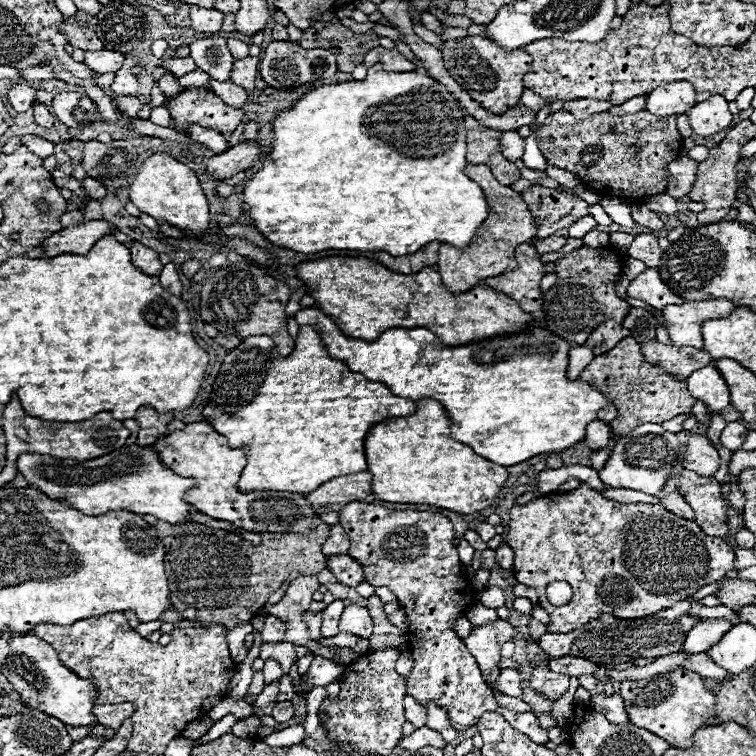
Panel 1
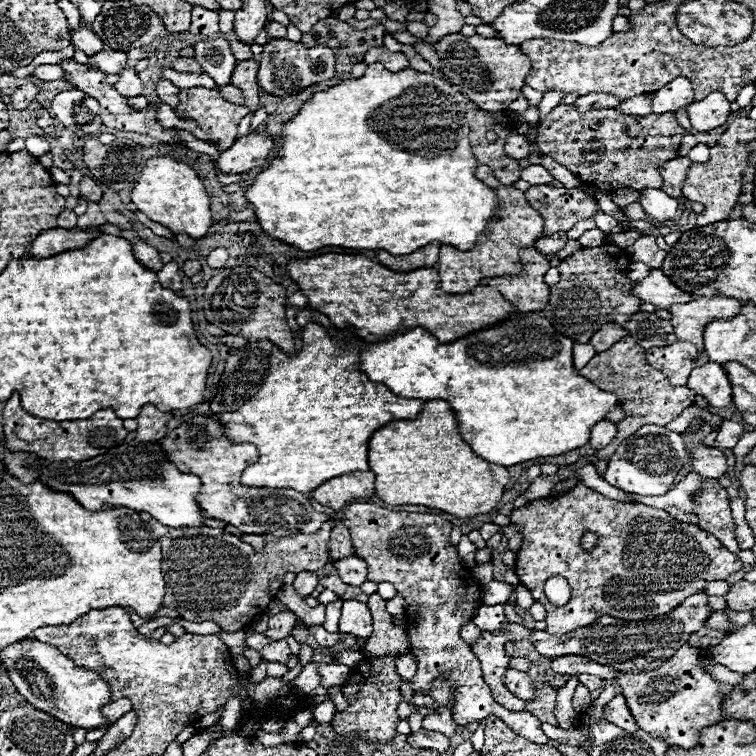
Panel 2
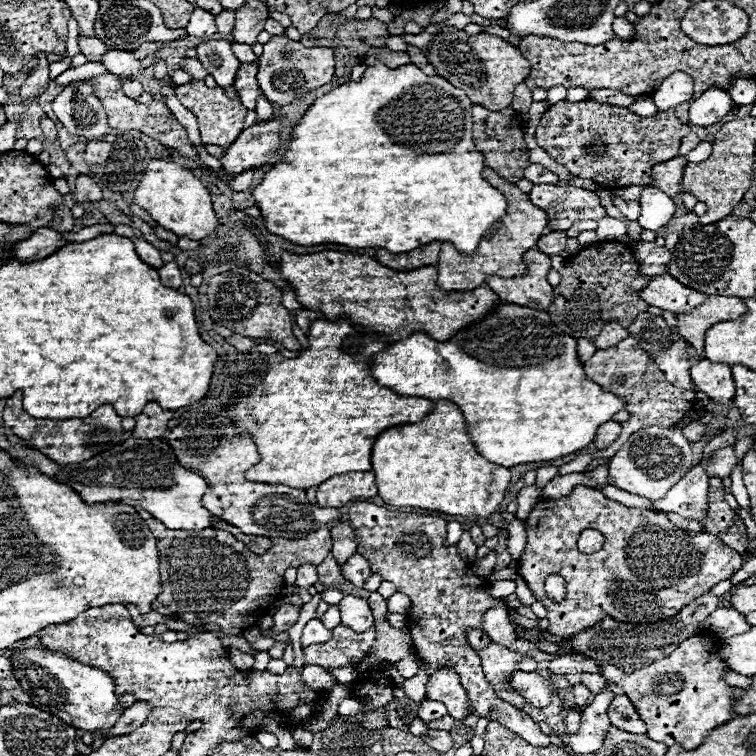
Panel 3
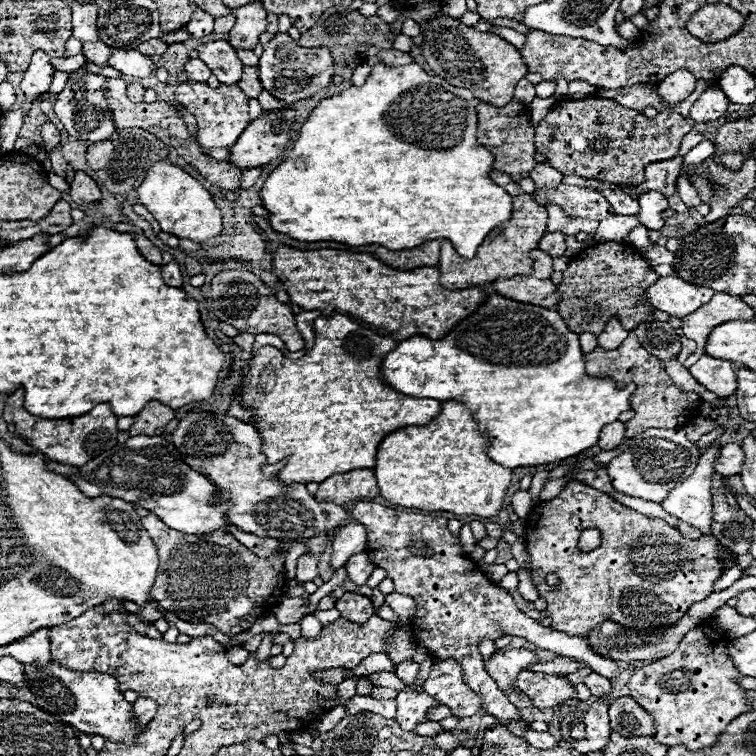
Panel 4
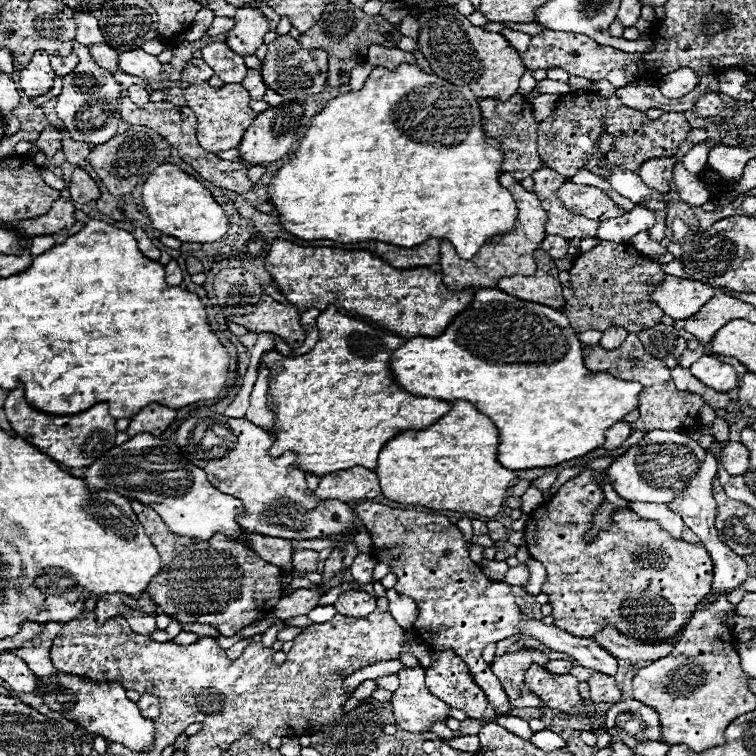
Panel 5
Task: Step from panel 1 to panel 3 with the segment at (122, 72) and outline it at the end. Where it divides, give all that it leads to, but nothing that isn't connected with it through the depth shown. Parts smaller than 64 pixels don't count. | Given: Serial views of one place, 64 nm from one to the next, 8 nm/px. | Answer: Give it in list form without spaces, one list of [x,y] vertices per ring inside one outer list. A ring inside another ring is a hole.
[[[124,80],[122,82],[122,90],[124,90],[124,94],[126,96],[130,96],[130,98],[138,98],[144,90],[142,90],[142,84],[138,82],[138,80]]]

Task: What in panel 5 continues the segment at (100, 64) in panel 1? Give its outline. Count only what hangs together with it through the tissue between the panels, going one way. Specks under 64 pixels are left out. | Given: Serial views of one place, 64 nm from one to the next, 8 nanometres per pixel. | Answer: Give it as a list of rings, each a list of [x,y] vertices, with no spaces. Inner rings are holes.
[[[144,50],[122,52],[120,66],[122,66],[122,72],[132,74],[132,76],[140,76],[146,80],[162,74],[162,64],[158,62],[158,58],[152,54],[146,54]]]

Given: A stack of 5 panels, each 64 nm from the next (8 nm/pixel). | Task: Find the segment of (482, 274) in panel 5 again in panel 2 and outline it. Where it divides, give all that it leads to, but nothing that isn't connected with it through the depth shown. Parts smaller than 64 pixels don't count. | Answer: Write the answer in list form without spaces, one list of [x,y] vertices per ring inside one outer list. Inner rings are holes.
[[[484,164],[476,170],[476,176],[486,186],[490,186],[492,190],[496,190],[496,194],[500,198],[500,210],[498,210],[498,216],[494,216],[490,220],[490,224],[486,226],[486,230],[480,234],[474,250],[460,252],[454,246],[442,244],[442,248],[440,248],[440,260],[438,260],[438,266],[436,266],[438,274],[440,274],[440,286],[438,288],[442,292],[462,294],[462,292],[474,290],[480,284],[482,278],[520,274],[522,272],[520,250],[522,248],[532,248],[534,242],[542,236],[542,230],[544,230],[544,222],[542,222],[540,214],[526,202],[526,196],[524,196],[522,190],[498,182],[494,178],[494,172],[488,166],[484,166]]]

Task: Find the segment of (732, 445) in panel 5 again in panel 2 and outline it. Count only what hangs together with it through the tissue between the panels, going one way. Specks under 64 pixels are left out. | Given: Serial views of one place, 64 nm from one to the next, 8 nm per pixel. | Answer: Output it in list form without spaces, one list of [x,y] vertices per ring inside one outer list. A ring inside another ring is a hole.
[[[698,446],[692,452],[692,470],[704,478],[720,478],[728,474],[728,456],[724,450]]]

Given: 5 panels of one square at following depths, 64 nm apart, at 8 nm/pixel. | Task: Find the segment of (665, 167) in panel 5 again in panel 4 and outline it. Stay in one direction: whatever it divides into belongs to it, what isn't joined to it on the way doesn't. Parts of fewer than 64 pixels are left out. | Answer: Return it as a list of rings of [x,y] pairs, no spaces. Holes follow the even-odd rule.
[[[674,156],[662,162],[652,162],[650,166],[644,168],[644,182],[624,193],[634,199],[638,199],[646,190],[656,190],[662,192],[664,196],[674,196],[680,170],[682,170],[682,156]]]

